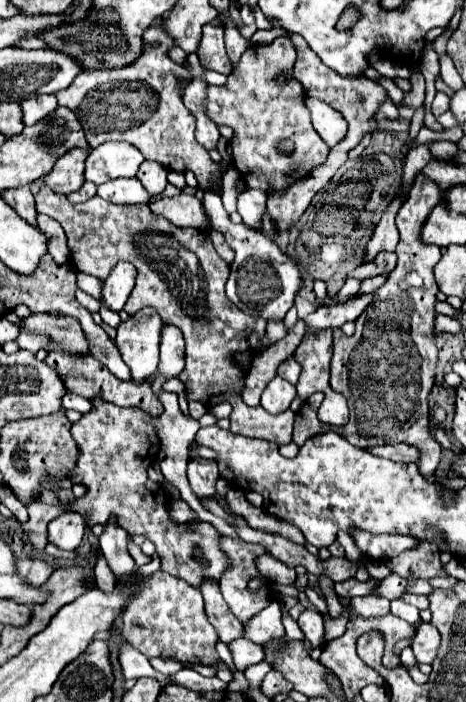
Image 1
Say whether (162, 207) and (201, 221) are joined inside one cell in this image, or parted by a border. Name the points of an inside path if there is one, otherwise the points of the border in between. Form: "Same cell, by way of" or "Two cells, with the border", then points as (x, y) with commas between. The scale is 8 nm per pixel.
Same cell, by way of (182, 214)

